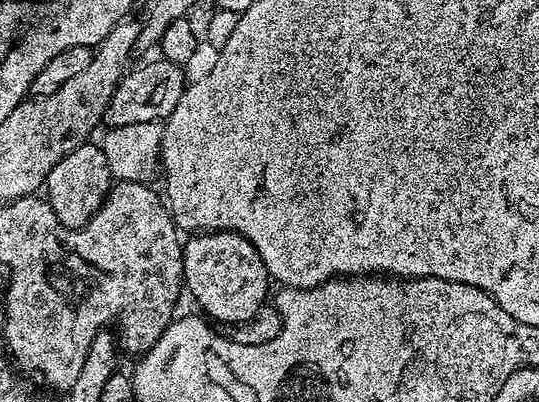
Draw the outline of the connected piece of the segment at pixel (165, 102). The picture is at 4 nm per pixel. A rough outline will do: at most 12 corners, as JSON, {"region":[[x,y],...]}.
{"region":[[163,57],[127,70],[107,128],[163,122],[187,88]]}

